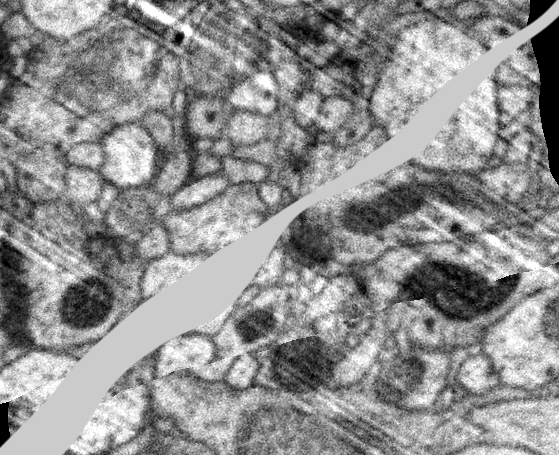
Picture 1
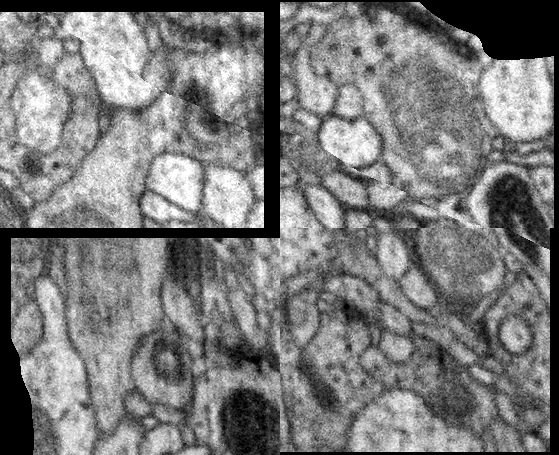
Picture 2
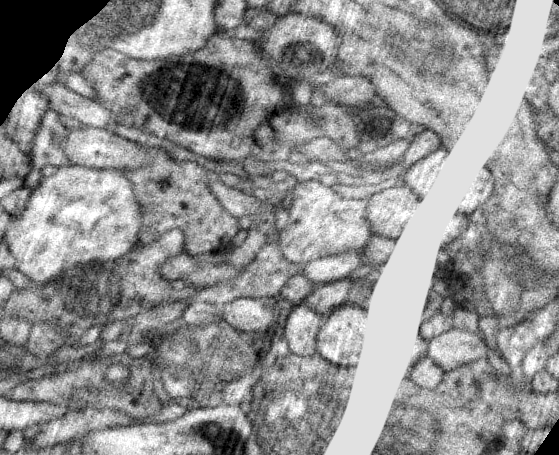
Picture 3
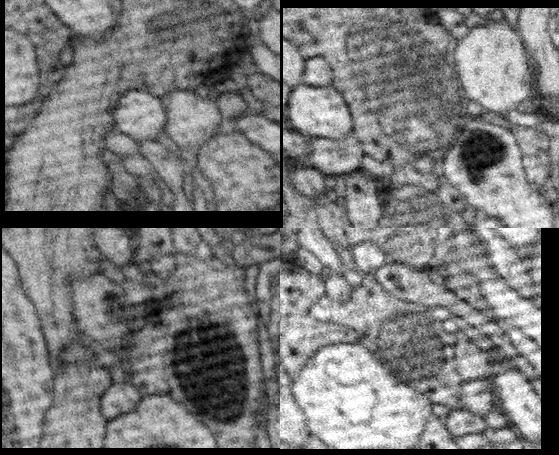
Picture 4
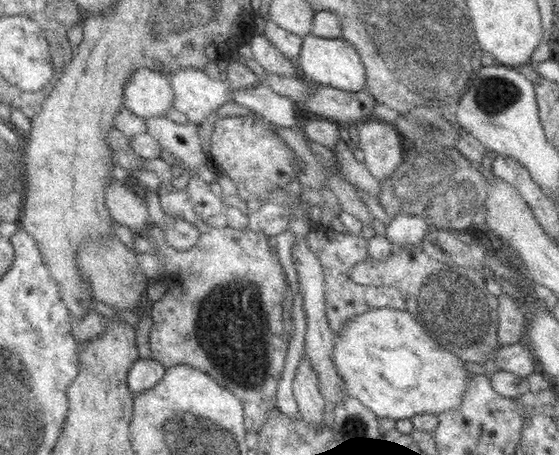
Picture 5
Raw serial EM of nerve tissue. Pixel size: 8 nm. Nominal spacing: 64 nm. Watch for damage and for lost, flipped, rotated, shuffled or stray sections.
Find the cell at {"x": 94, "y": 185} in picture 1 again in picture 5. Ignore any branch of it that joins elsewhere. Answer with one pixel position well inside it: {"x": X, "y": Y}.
{"x": 293, "y": 10}

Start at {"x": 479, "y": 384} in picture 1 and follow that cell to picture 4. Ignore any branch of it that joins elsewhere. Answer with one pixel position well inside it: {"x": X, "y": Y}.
{"x": 124, "y": 398}

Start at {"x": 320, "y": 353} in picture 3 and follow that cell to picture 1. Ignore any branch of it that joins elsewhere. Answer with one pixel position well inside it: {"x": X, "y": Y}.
{"x": 130, "y": 146}

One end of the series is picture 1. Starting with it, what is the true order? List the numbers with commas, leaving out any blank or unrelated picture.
1, 2, 3, 4, 5

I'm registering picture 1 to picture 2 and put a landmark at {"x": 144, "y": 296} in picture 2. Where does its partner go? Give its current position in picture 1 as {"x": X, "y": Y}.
{"x": 340, "y": 412}

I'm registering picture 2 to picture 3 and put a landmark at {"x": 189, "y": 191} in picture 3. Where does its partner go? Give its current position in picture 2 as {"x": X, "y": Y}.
{"x": 319, "y": 370}

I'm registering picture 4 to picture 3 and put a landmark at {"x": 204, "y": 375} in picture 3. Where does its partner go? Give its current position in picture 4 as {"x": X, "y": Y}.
{"x": 438, "y": 220}

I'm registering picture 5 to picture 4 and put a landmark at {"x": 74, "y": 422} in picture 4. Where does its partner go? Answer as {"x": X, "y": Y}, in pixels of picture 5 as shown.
{"x": 100, "y": 397}

